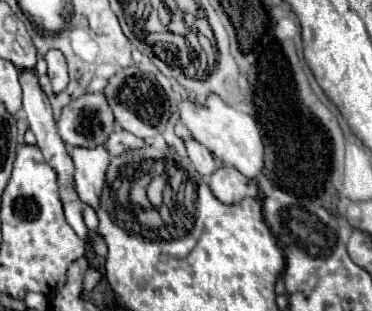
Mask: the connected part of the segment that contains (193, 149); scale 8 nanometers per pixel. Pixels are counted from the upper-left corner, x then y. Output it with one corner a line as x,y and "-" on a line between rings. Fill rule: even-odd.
186,141
186,149
188,149
188,157
190,157
194,169
202,177
208,177
216,171
216,161
214,161
212,153
208,149
204,149
204,145
200,145
198,141

